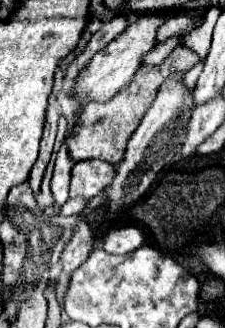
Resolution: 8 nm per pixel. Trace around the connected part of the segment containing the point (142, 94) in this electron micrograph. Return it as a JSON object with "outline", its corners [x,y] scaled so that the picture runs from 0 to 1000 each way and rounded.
{"outline":[[[796,137],[760,155],[760,168],[716,198],[636,198],[618,210],[618,223],[591,235],[582,259],[564,271],[538,271],[502,302],[484,302],[467,314],[440,314],[440,308],[387,314],[369,332],[369,357],[360,357],[369,381],[351,381],[351,405],[333,405],[333,418],[307,418],[307,430],[298,430],[298,442],[316,454],[316,479],[333,479],[333,491],[458,485],[493,503],[520,503],[547,485],[573,418],[627,375],[644,338],[671,326],[671,314],[680,314],[707,265],[733,253],[733,241],[760,223],[831,223],[884,186],[893,186],[893,174],[867,155],[831,149],[822,137]]]}

